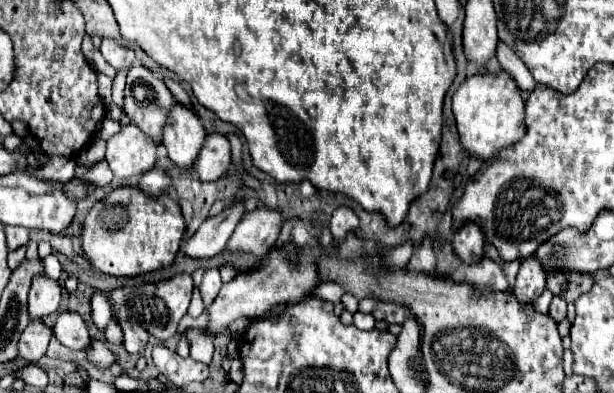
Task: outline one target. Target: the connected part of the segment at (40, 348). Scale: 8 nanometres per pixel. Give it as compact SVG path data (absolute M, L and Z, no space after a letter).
M30 321L18 341L18 355L28 363L36 363L48 347L52 329L44 321Z

